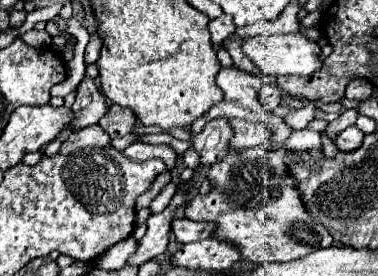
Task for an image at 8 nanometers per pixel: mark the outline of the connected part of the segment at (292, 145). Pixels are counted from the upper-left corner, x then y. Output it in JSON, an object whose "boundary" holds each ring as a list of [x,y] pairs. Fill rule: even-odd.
{"boundary":[[[296,130],[292,132],[292,136],[286,142],[286,148],[290,150],[300,150],[300,152],[308,152],[314,160],[322,158],[322,142],[320,142],[320,134],[314,130]]]}

